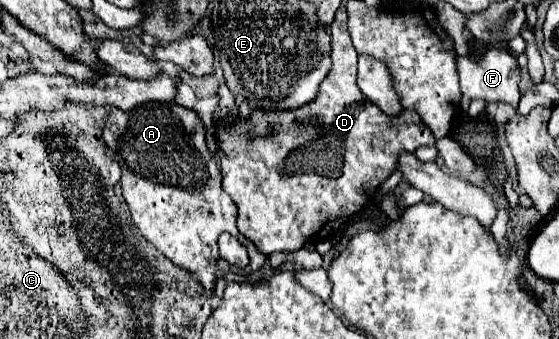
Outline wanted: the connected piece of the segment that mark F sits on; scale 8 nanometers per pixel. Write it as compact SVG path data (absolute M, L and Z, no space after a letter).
M491 48L481 60L457 58L457 72L459 72L461 92L471 100L481 98L485 102L507 102L513 108L517 108L517 102L521 98L521 92L519 92L521 70L519 70L517 58L511 52L503 48Z

